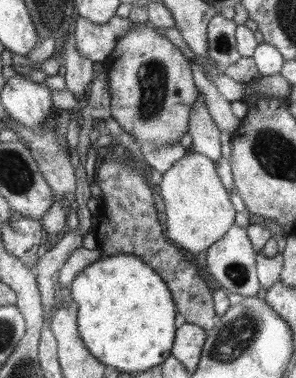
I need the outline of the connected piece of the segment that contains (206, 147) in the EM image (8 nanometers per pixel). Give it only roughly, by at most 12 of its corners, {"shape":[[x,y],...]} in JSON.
{"shape":[[199,93],[190,111],[194,151],[214,161],[222,157],[220,130]]}

